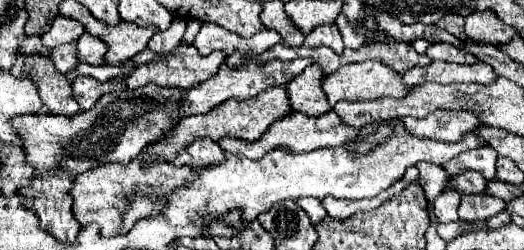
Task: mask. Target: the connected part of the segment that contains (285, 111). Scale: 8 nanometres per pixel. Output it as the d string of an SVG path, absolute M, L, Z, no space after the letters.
M272 86L272 88L268 88L268 90L264 90L252 98L246 98L246 100L230 98L230 100L218 104L218 108L212 108L212 112L198 114L198 116L186 116L186 120L180 120L180 124L168 136L164 136L162 142L156 142L154 146L150 146L142 154L142 158L146 162L150 162L150 160L172 160L182 150L182 146L186 146L186 144L190 144L190 140L202 138L202 136L208 136L214 142L220 140L222 136L238 136L242 140L258 140L272 122L276 122L278 118L284 118L292 112L294 110L290 108L286 86Z

